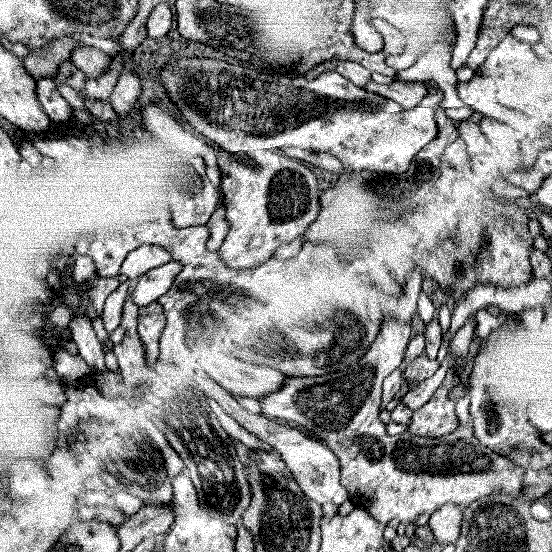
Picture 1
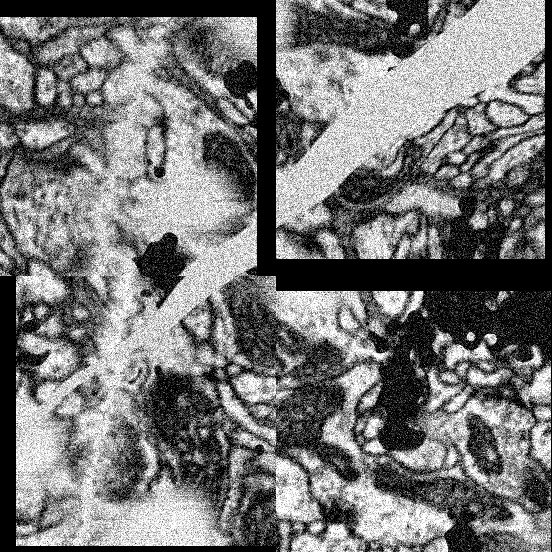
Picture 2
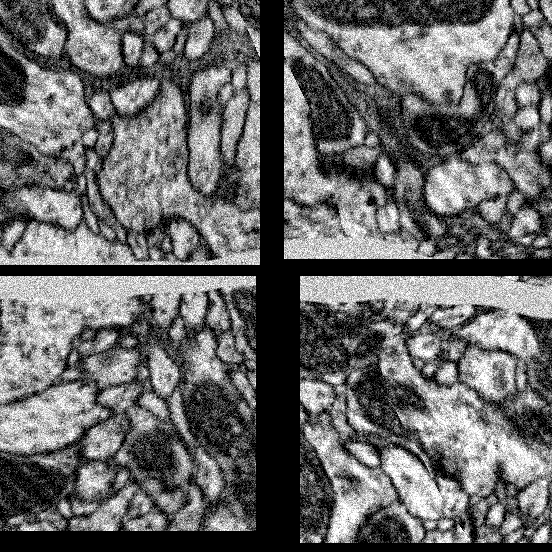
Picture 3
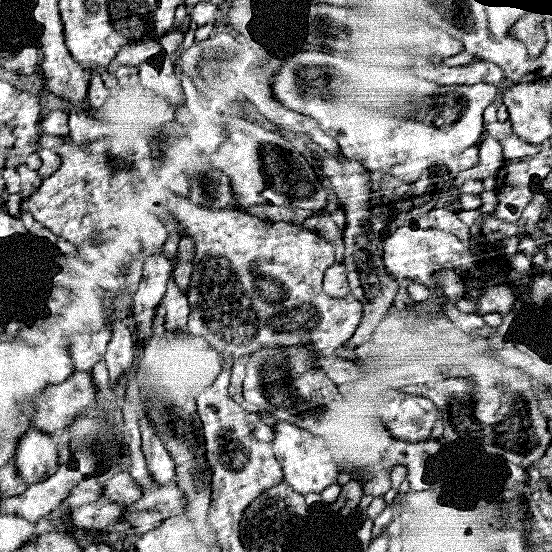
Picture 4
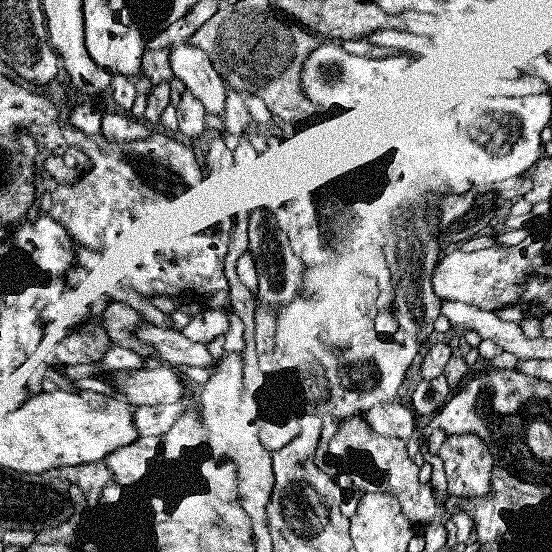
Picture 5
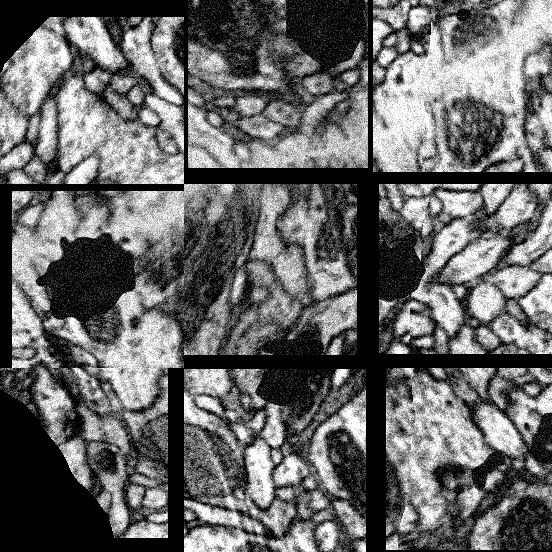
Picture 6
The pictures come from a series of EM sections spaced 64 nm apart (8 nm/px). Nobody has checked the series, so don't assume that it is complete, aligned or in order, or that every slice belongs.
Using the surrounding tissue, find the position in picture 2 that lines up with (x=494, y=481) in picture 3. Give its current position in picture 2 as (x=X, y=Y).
(x=399, y=533)

